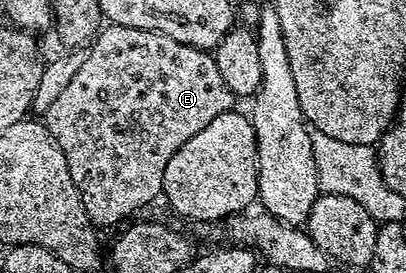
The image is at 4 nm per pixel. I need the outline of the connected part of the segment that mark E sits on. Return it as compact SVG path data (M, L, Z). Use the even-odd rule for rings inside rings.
M114 25L104 26L103 32L95 38L94 43L91 44L89 48L91 56L88 59L84 58L82 62L79 64L79 72L73 77L73 81L71 84L65 88L62 93L57 97L57 101L55 104L50 106L49 111L51 111L51 116L45 120L45 126L48 131L51 132L51 135L57 141L57 145L59 148L63 150L65 153L65 161L69 165L69 177L73 177L73 181L77 185L77 189L81 193L81 201L85 205L85 213L89 213L89 217L91 218L92 223L95 224L96 228L103 229L103 227L115 227L118 225L122 219L130 220L132 217L130 215L135 215L138 213L142 207L147 207L151 202L154 201L155 198L160 198L163 195L163 182L165 181L165 171L167 166L169 165L169 161L173 161L173 157L179 152L183 146L189 142L193 137L197 137L202 131L212 123L217 117L221 117L225 114L226 111L232 110L233 107L233 96L231 94L231 90L229 89L229 85L225 85L225 77L221 77L221 69L217 69L217 65L215 64L215 57L212 52L202 51L201 49L197 49L193 45L185 45L181 41L173 41L173 37L165 37L165 33L157 33L156 31L146 31L145 29L129 29L128 27L116 27Z

